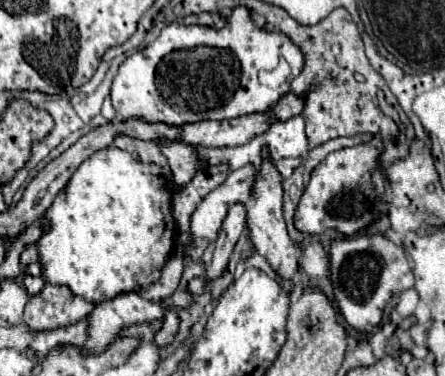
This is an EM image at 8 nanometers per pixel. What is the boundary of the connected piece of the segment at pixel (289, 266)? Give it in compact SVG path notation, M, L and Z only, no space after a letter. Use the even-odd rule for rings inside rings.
M264 150L264 164L260 170L260 176L254 184L254 194L256 194L256 204L248 208L248 228L250 228L250 242L258 254L264 254L268 264L274 268L274 272L284 278L292 280L294 274L298 272L298 260L300 260L300 248L292 244L286 232L286 224L282 218L282 178L274 164L268 160L268 154Z

